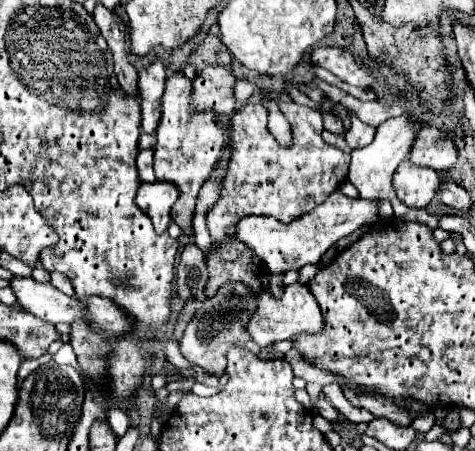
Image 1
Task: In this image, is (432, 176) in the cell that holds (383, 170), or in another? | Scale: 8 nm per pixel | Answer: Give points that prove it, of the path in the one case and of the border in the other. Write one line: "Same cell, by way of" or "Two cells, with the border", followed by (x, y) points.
Two cells, with the border (406, 161), (396, 169), (396, 173), (393, 176), (393, 188), (396, 191), (396, 197), (408, 207), (425, 209)

